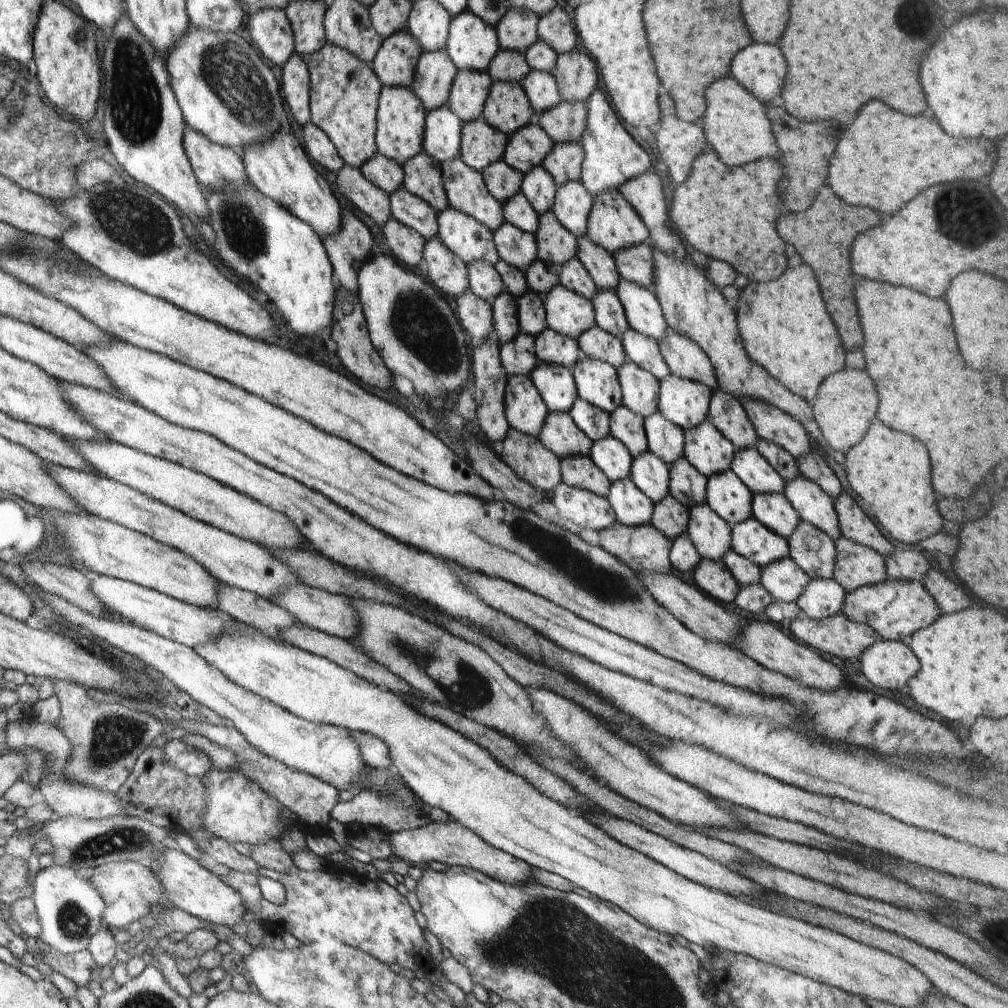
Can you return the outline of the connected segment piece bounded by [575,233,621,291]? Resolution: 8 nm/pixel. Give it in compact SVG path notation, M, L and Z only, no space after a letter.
M586 233L577 238L577 243L578 252L575 255L586 267L598 290L616 290L621 276L617 271L613 255L604 247L594 244Z

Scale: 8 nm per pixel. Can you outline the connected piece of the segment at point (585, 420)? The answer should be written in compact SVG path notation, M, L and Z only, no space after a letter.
M578 397L569 410L574 424L590 438L592 442L609 434L610 415L595 407L582 397Z

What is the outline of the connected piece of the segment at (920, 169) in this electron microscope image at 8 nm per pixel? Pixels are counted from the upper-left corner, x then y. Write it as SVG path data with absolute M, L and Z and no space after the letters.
M872 100L839 138L829 164L828 184L848 204L894 214L918 192L952 180L980 180L990 174L996 146L983 138L952 138L936 120L904 116Z

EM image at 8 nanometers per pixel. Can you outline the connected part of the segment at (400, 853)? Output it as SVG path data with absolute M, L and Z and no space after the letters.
M458 821L446 823L431 822L419 829L386 834L393 848L393 857L402 859L412 866L428 866L430 862L442 862L446 866L470 867L501 883L522 885L532 882L533 867L525 860L516 858L503 850L494 848L483 841L480 836L469 828L463 827Z

